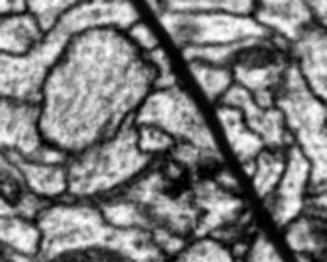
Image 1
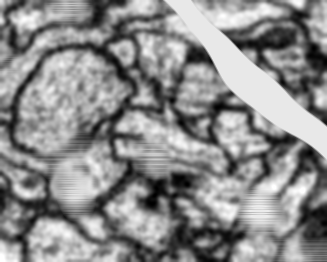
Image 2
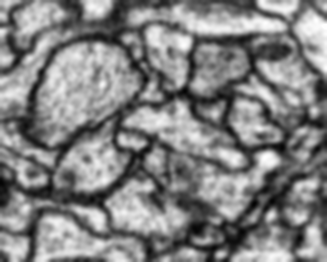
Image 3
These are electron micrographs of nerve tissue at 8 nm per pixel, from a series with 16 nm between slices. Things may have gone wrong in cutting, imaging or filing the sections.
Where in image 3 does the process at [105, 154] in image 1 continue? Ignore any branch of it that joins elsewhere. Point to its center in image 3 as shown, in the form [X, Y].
[90, 164]

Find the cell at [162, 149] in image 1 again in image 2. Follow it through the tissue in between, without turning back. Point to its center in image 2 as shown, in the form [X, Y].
[128, 149]

